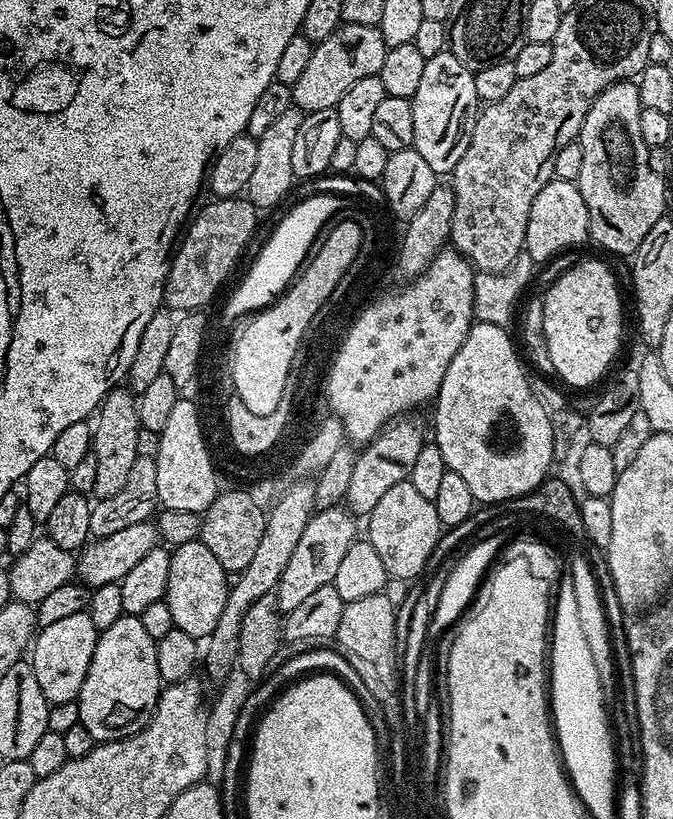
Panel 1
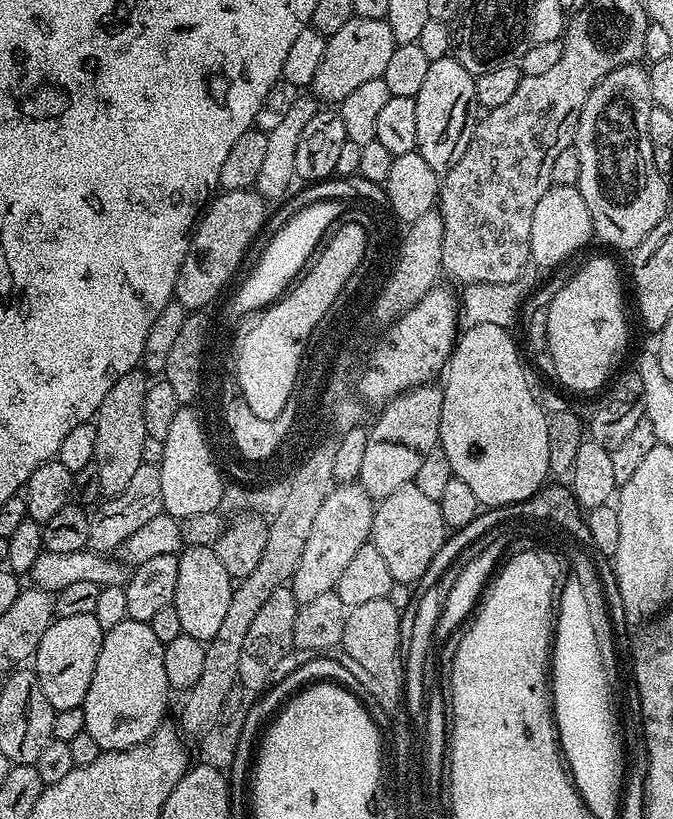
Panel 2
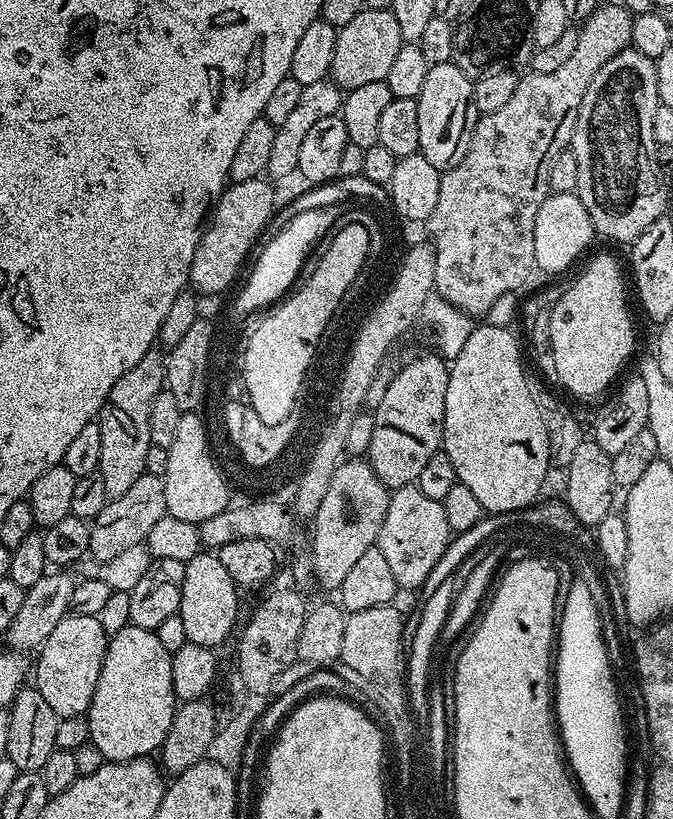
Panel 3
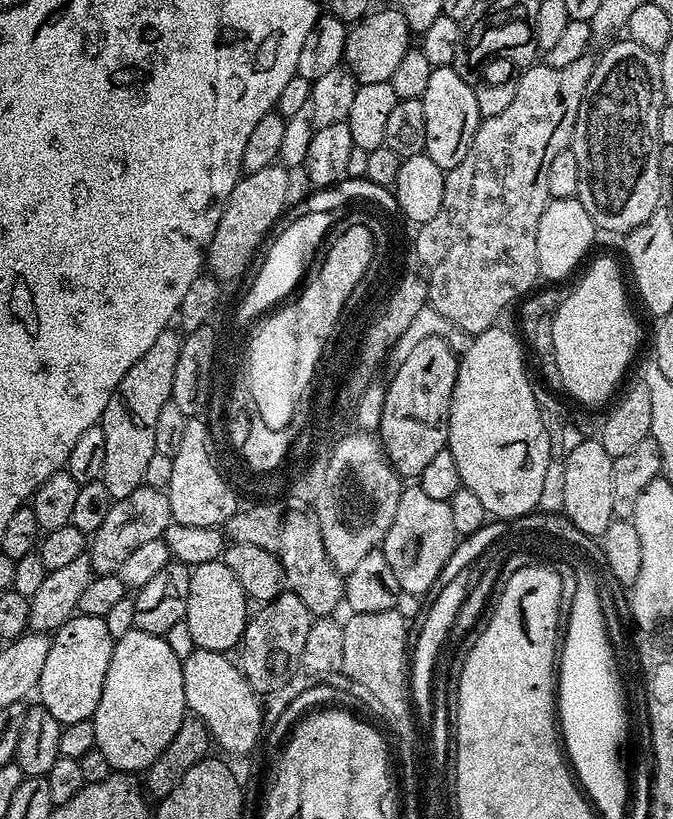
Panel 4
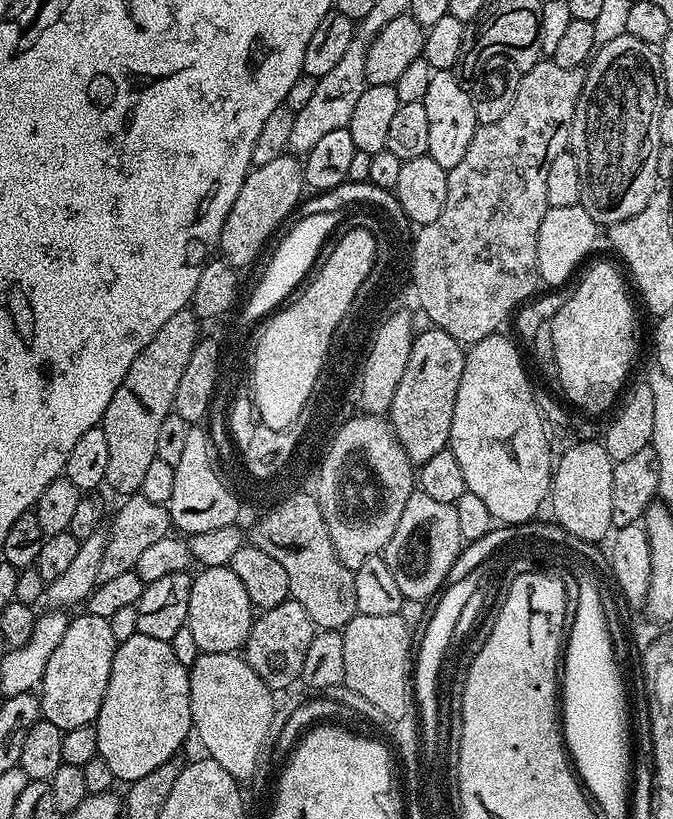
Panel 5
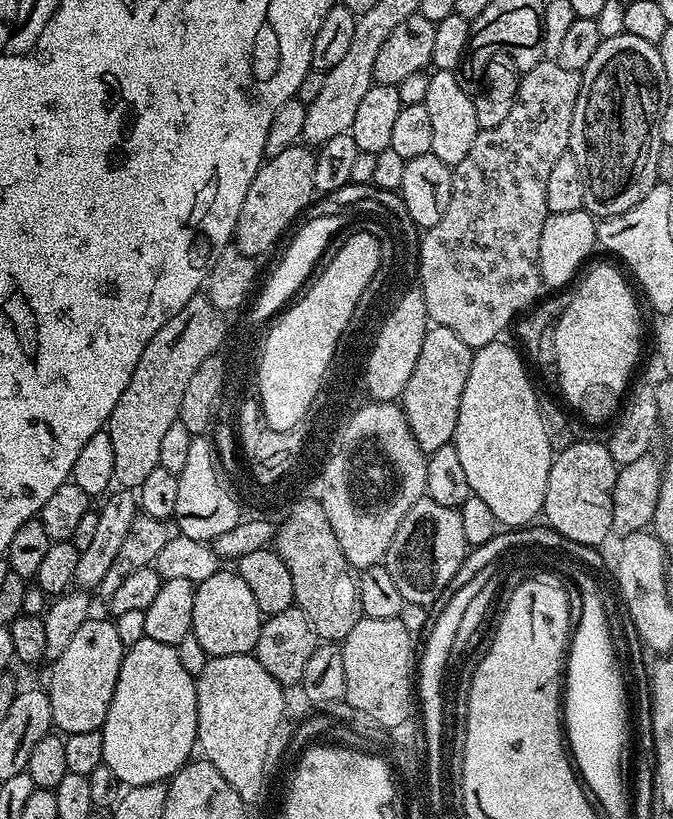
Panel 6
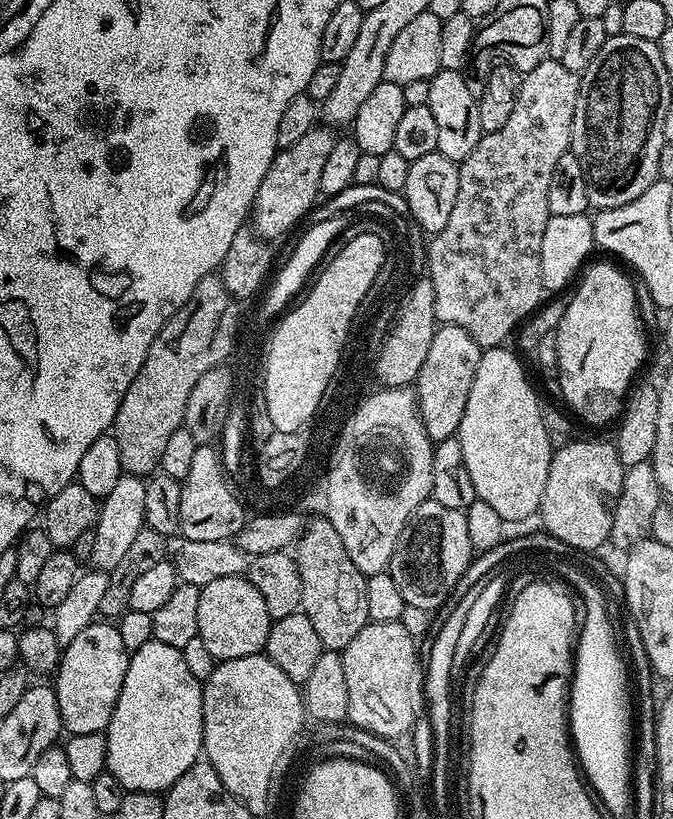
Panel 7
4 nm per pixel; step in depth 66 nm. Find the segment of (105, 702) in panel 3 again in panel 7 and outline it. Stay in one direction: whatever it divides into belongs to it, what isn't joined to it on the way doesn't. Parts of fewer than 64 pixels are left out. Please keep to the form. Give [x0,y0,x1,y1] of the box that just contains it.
[107,640,204,794]

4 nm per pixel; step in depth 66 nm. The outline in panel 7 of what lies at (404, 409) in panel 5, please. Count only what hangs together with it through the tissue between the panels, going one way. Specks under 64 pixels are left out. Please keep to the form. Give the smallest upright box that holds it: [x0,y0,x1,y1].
[414,324,481,440]

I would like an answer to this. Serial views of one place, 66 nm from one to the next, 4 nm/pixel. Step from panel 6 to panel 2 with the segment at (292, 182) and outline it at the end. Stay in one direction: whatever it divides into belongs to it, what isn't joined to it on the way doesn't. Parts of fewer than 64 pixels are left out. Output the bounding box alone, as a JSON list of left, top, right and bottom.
[175,188,266,310]

